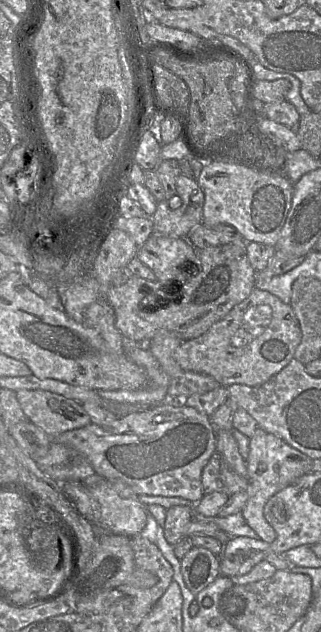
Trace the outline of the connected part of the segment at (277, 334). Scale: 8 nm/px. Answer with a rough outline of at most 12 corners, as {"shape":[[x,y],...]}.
{"shape":[[251,294],[174,359],[220,385],[258,386],[302,339],[290,304]]}

